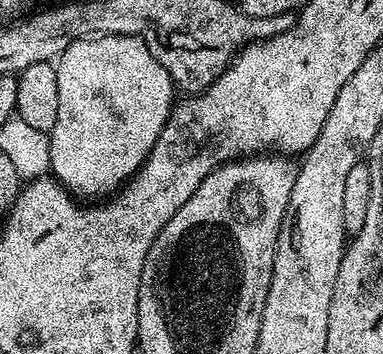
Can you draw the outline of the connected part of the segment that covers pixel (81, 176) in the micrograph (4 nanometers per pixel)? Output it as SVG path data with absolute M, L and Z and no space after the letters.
M87 36L71 42L56 61L59 110L49 129L49 167L55 179L77 198L108 198L141 169L167 118L173 113L175 85L171 74L147 50L139 36Z

